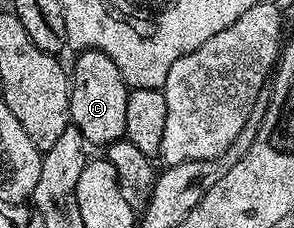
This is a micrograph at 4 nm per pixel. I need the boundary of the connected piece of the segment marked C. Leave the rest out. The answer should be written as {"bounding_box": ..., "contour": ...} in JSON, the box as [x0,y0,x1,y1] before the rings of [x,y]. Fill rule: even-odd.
{"bounding_box":[67,49,129,147],"contour":[[[85,49],[78,54],[75,70],[69,73],[71,98],[67,104],[70,124],[81,131],[88,146],[106,147],[114,141],[122,141],[127,136],[125,131],[125,103],[129,86],[121,75],[117,63],[96,49]]]}

